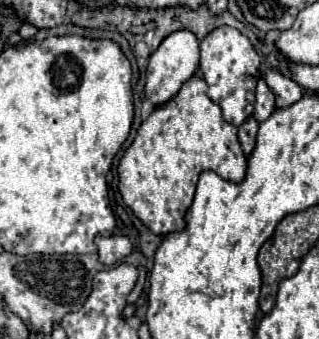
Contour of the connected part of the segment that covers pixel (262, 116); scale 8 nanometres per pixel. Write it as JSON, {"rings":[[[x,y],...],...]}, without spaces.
{"rings":[[[263,78],[257,82],[257,102],[255,102],[255,120],[265,122],[275,110],[275,94],[269,90]]]}

